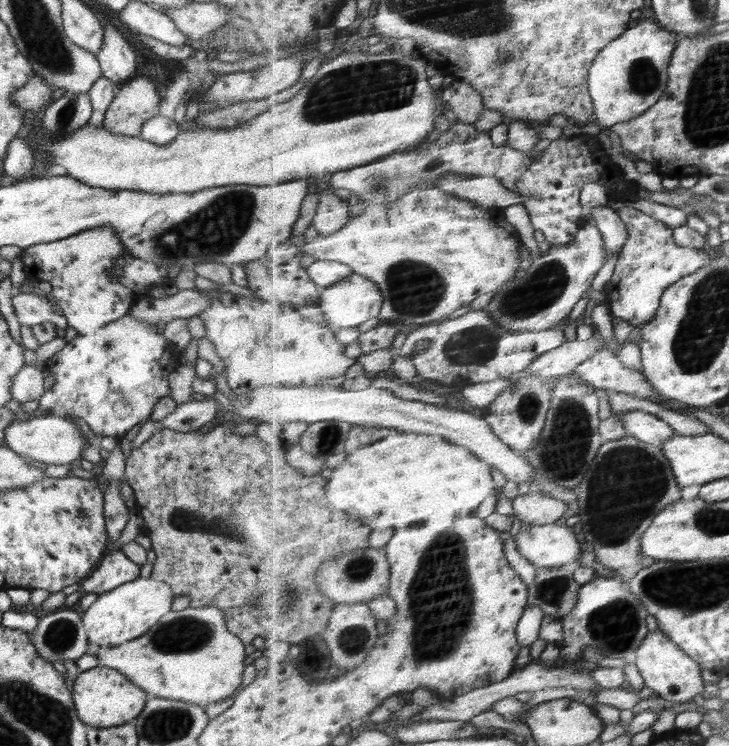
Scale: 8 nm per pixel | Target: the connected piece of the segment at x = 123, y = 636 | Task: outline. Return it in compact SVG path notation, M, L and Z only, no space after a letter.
M140 576L132 582L125 582L98 595L96 602L82 616L89 642L88 653L95 653L98 647L118 646L142 636L171 611L174 599L174 593L166 583Z

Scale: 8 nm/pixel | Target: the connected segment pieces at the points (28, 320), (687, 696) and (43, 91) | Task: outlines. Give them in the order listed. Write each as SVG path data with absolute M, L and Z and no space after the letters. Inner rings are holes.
M14 293L12 306L22 327L36 326L36 324L43 322L51 322L61 329L66 329L69 326L67 319L58 312L57 307L52 306L52 303L42 296L34 296L30 293Z
M660 628L650 631L645 643L637 652L638 669L642 672L648 688L652 688L660 698L674 703L692 702L698 694L705 694L704 688L711 676L704 667L688 655L676 642Z
M38 75L30 77L30 80L21 89L14 91L11 99L22 110L38 112L42 106L46 107L55 97L51 86Z

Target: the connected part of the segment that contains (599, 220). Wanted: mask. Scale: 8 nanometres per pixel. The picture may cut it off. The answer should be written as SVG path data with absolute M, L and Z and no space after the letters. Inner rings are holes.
M603 205L590 213L595 218L594 223L605 237L609 256L613 256L616 252L621 254L624 247L630 243L630 232L626 222L621 217L620 211Z

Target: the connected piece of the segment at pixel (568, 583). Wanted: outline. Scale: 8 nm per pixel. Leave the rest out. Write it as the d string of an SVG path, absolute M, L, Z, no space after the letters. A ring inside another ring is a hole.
M580 561L559 567L539 567L535 581L529 585L529 606L539 606L548 616L567 617L578 604L583 584L578 582L576 571Z

